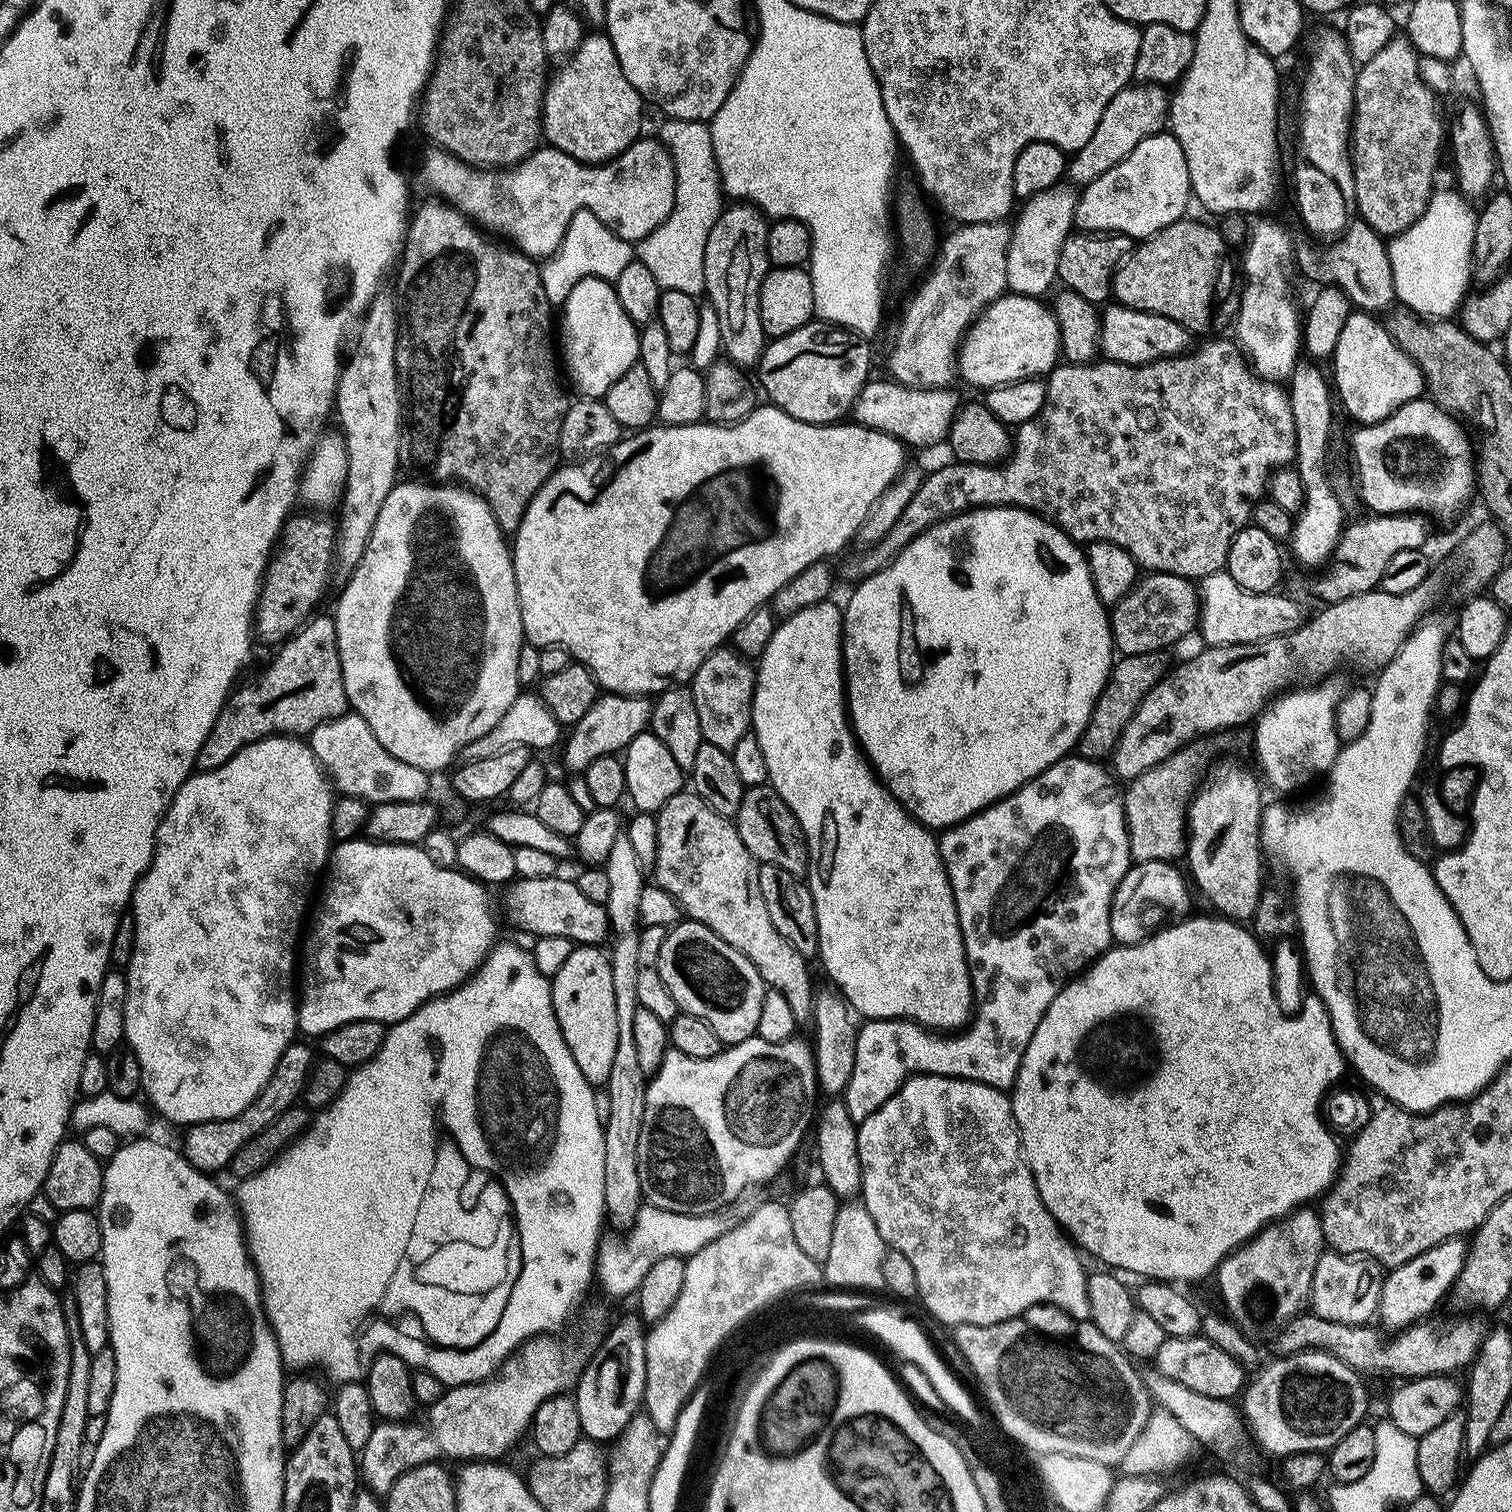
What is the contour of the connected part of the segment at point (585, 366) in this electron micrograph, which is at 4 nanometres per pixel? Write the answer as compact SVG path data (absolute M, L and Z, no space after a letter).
M597 276L577 282L564 299L564 317L558 320L558 348L567 379L584 398L602 398L626 374L637 367L640 333L638 326L622 310L615 287Z

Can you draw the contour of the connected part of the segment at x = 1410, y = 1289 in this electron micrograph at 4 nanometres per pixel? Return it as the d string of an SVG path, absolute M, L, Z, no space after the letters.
M1463 1239L1444 1240L1438 1246L1418 1254L1418 1258L1410 1258L1410 1262L1397 1264L1392 1272L1383 1277L1378 1289L1378 1320L1388 1330L1403 1330L1423 1321L1436 1308L1440 1299L1449 1295L1467 1258L1469 1245Z

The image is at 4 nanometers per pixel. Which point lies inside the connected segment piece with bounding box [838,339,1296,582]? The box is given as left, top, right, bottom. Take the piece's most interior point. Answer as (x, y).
(1167, 460)

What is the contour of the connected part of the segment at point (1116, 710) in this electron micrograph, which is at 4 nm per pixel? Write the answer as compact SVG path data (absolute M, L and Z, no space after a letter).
M1147 652L1133 656L1120 656L1113 663L1106 686L1100 697L1096 699L1096 705L1090 714L1090 722L1086 722L1086 730L1080 735L1079 755L1085 756L1087 760L1100 762L1116 748L1126 722L1130 722L1134 710L1142 702L1144 695L1158 681L1163 680L1169 671L1170 663L1168 664L1166 657L1164 652Z

